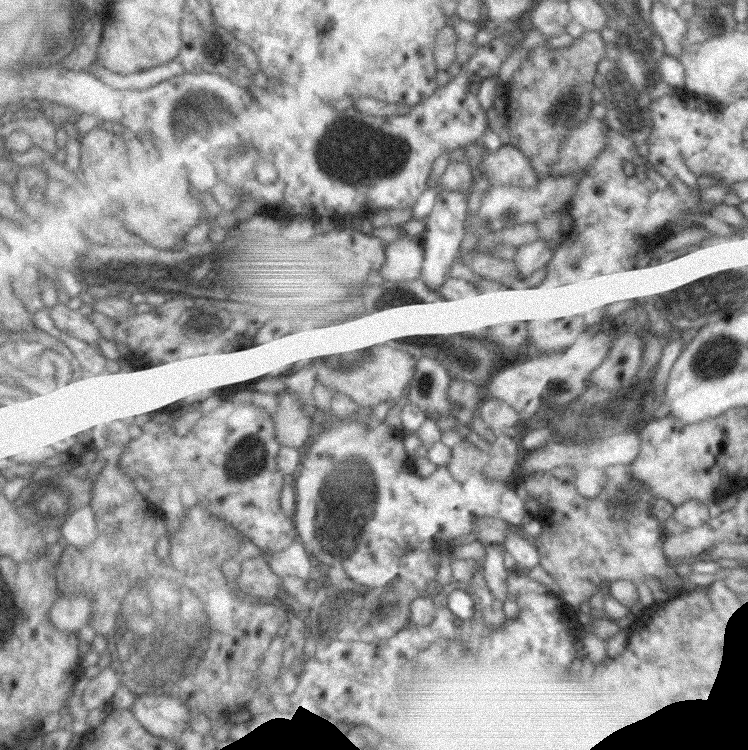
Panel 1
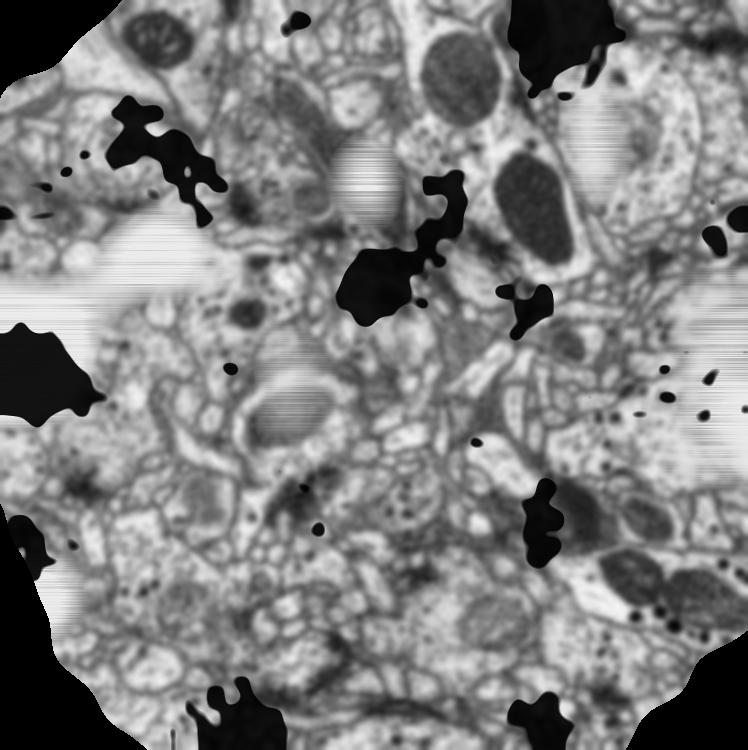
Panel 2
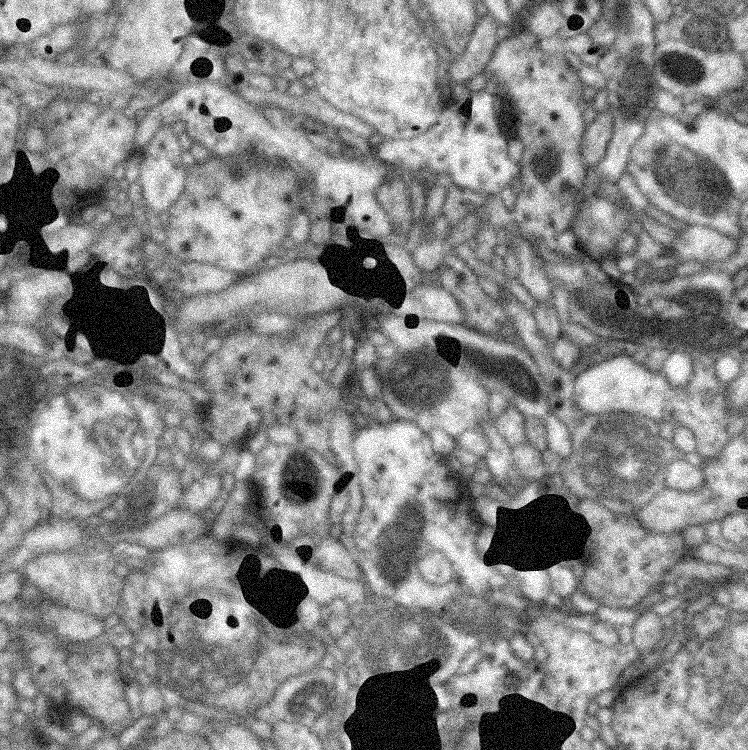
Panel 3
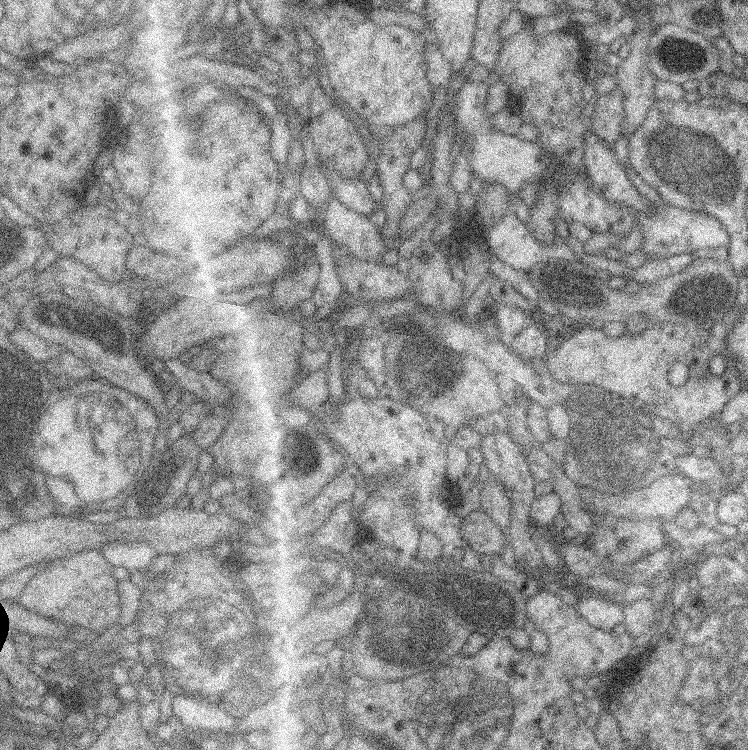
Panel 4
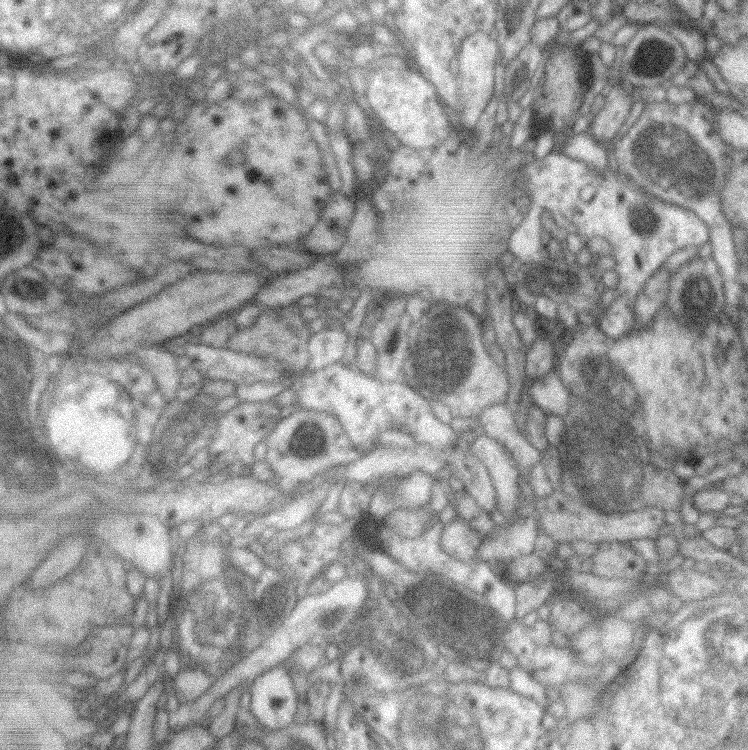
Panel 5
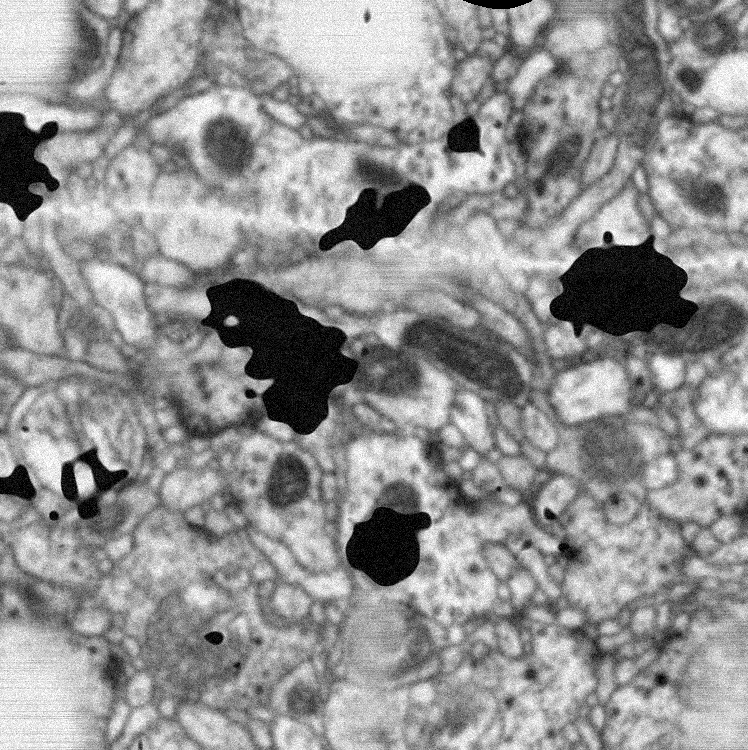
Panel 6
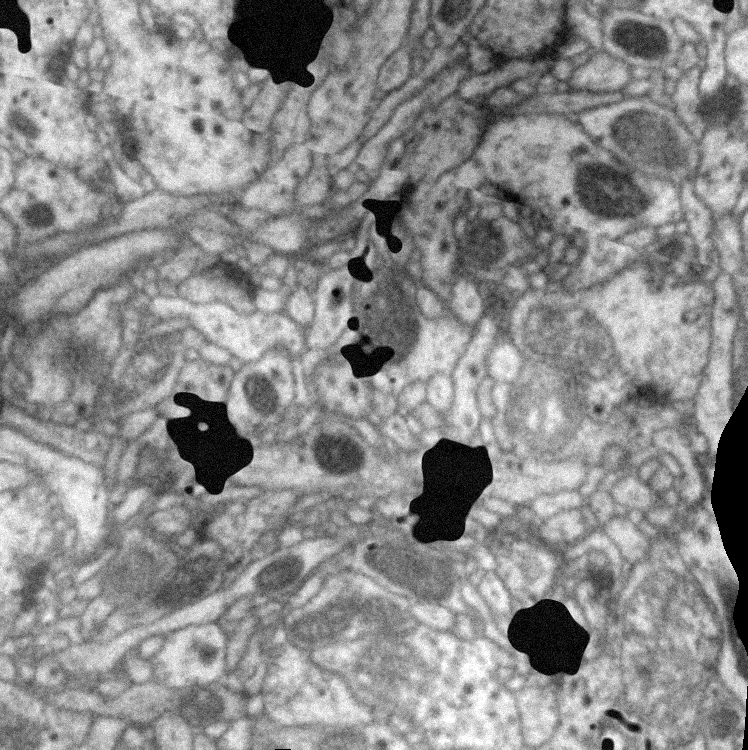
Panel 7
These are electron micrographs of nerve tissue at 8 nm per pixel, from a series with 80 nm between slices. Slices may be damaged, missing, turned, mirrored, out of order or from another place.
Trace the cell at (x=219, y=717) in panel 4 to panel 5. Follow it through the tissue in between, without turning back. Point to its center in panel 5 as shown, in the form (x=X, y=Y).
(x=191, y=684)

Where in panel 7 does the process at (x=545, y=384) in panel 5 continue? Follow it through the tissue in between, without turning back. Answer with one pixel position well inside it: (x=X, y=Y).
(x=504, y=362)

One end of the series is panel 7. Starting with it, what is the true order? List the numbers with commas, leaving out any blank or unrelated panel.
7, 5, 4, 3, 6, 1, 2

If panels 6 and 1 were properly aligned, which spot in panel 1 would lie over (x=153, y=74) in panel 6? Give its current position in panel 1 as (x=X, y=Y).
(x=136, y=42)

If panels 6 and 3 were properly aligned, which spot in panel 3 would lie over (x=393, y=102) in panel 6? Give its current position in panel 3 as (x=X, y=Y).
(x=383, y=96)

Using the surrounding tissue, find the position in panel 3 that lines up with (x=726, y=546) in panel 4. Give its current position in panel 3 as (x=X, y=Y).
(x=732, y=559)

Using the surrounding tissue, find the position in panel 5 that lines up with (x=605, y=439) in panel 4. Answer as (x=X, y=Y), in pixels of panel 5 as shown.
(x=590, y=458)

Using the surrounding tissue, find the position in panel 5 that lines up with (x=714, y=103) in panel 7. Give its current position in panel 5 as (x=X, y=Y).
(x=714, y=105)

